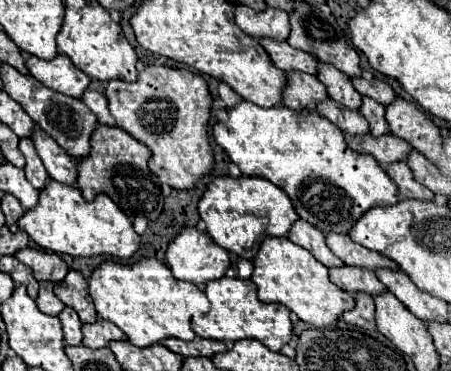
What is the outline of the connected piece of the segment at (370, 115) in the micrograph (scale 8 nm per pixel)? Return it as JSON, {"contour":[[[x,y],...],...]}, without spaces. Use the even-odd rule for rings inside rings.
{"contour":[[[363,99],[361,115],[369,121],[371,135],[385,135],[385,133],[389,133],[389,125],[385,121],[385,107],[381,107],[379,103],[373,103],[373,99]]]}

